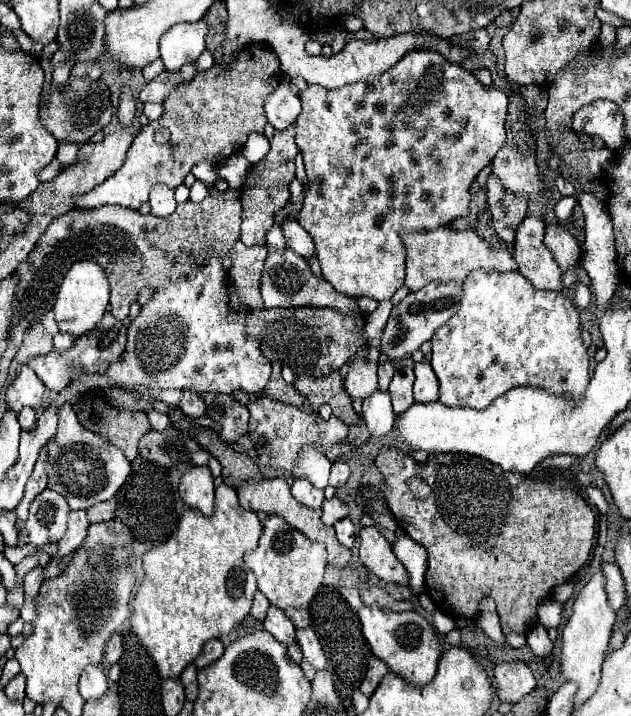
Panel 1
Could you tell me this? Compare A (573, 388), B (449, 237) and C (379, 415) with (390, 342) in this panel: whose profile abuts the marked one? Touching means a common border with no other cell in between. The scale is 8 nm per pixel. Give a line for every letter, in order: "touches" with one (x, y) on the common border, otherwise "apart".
A: touches (452, 315)
B: touches (436, 281)
C: apart

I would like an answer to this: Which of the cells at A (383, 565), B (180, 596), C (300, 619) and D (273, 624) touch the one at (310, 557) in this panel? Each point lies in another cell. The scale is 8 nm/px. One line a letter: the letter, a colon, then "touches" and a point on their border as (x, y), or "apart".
A: apart
B: touches (247, 564)
C: touches (295, 607)
D: touches (277, 607)

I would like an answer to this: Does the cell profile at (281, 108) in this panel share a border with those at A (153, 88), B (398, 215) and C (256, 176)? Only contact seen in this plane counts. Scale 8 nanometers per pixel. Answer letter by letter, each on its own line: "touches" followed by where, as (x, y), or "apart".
A: apart
B: touches (300, 110)
C: touches (284, 129)

